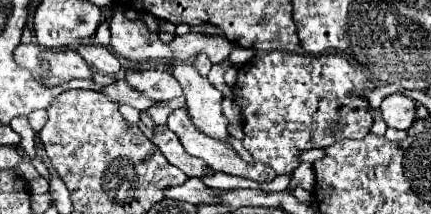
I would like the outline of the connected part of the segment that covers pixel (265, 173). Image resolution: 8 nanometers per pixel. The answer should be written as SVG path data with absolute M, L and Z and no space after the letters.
M185 107L175 109L169 115L167 127L177 133L179 141L183 143L183 147L189 155L203 159L215 171L229 173L235 177L247 177L247 179L253 179L259 183L275 179L275 171L271 171L271 167L267 167L263 163L249 165L235 153L233 147L227 147L221 141L215 141L215 139L199 133L199 129L195 129Z

